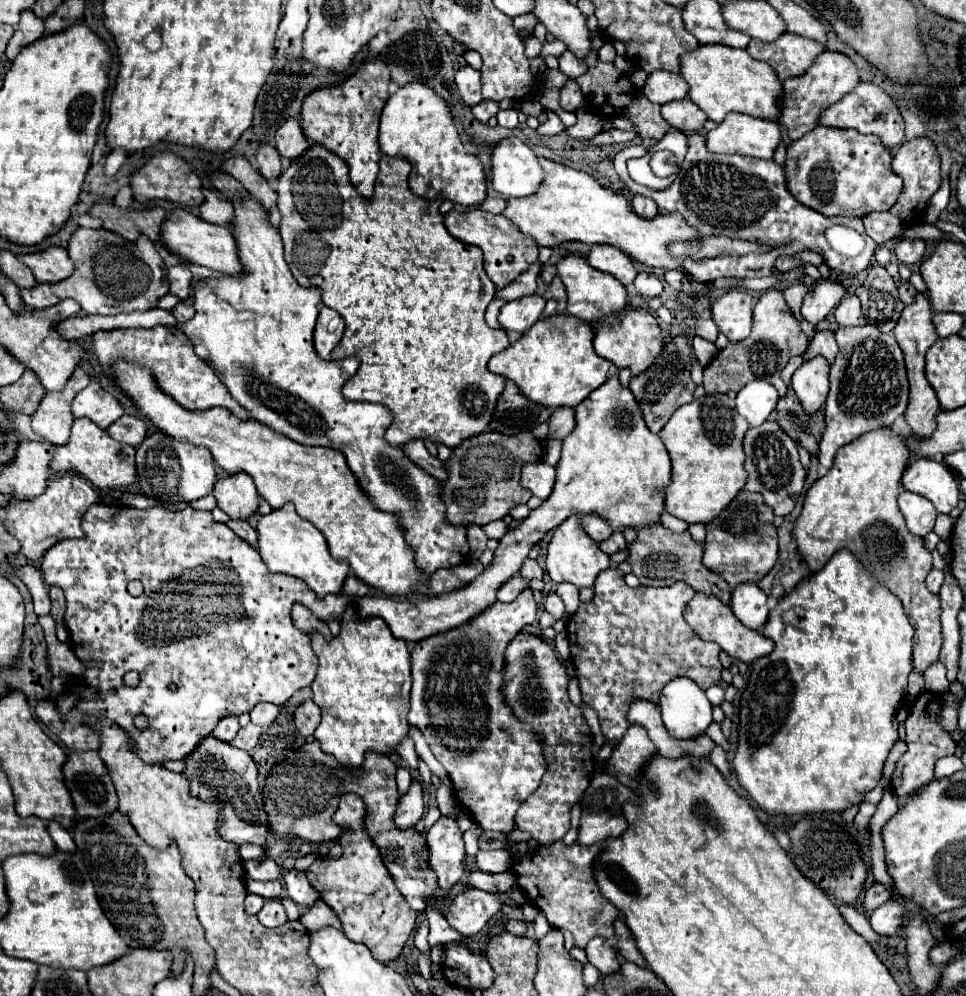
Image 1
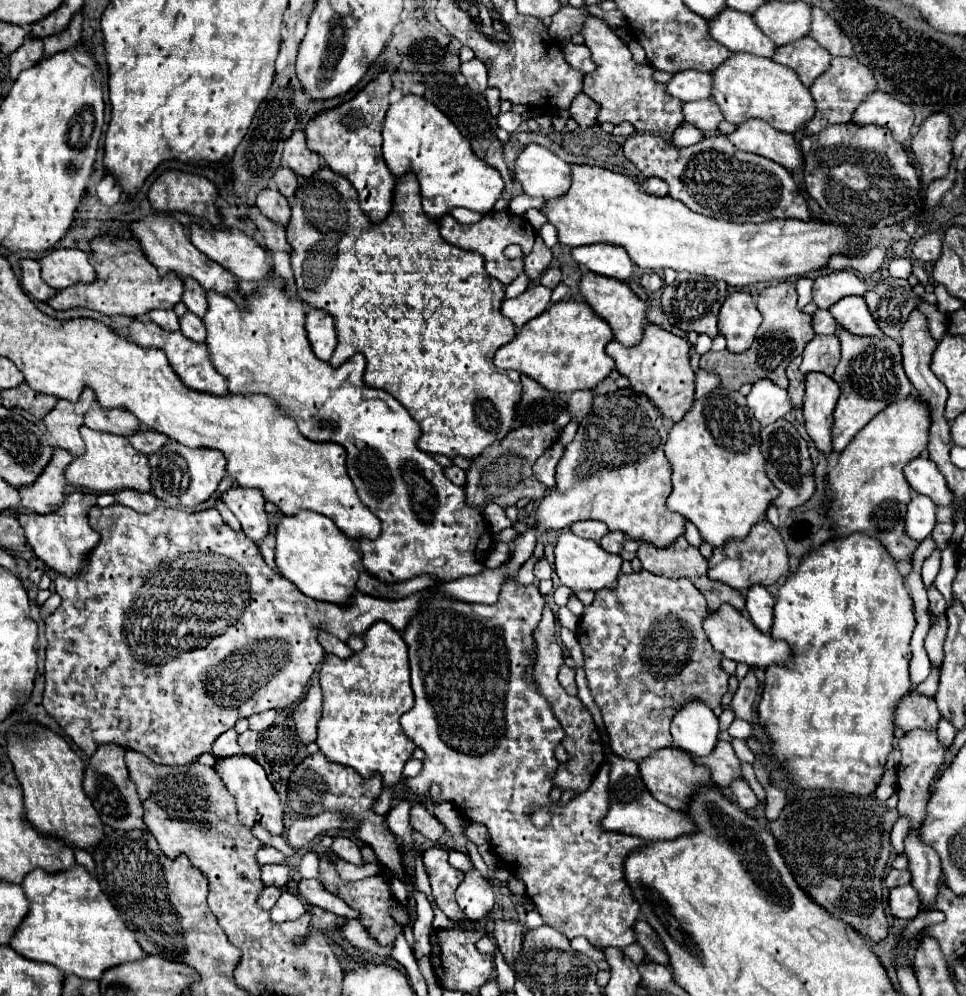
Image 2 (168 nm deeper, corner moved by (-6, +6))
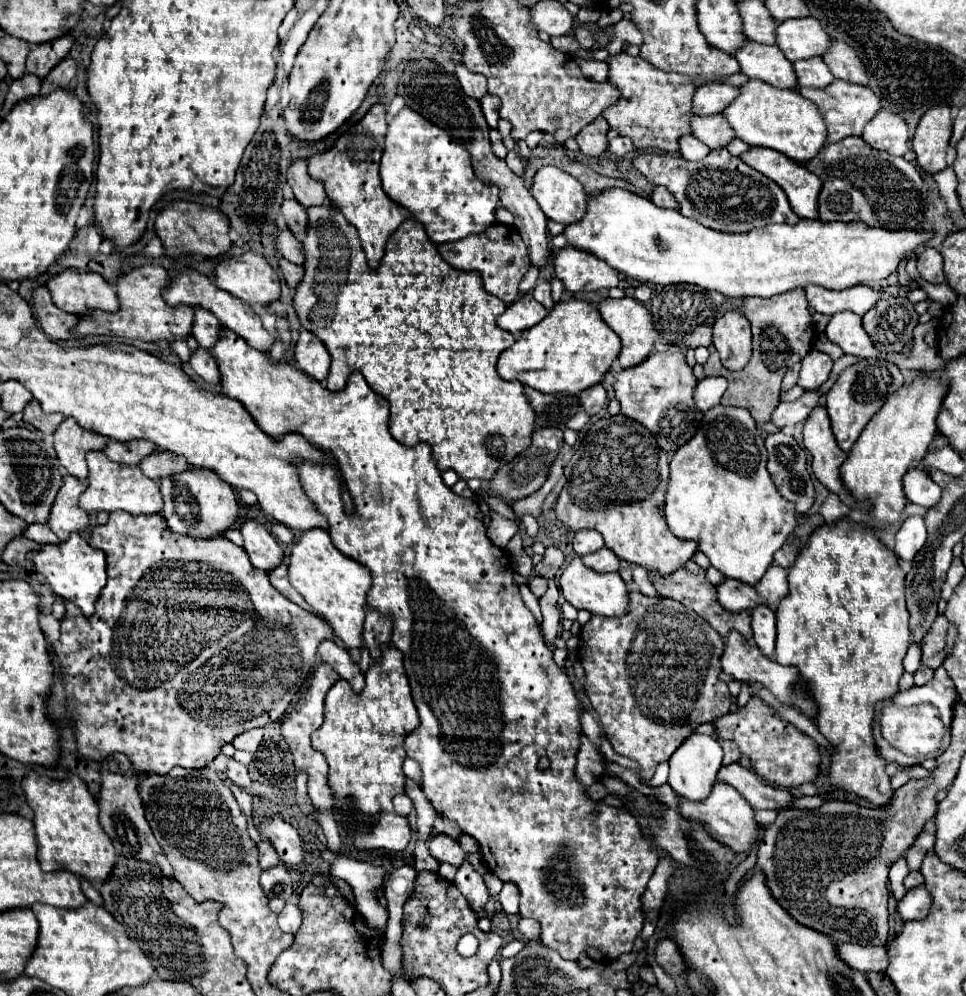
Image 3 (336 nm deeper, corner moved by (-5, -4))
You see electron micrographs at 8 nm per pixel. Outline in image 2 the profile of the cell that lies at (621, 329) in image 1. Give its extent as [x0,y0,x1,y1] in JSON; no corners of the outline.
[605,324,695,422]

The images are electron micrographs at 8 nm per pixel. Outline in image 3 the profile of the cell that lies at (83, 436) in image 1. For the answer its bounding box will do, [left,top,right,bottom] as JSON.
[80,450,162,514]

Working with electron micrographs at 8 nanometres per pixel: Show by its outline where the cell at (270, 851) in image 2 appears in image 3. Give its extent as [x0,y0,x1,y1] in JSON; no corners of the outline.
[258,842,280,870]

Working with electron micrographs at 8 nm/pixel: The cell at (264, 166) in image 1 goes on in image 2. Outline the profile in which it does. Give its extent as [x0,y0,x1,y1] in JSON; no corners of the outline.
[273,168,297,198]

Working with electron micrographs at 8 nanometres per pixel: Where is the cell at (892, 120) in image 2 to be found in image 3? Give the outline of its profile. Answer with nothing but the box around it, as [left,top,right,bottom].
[862,110,908,156]

